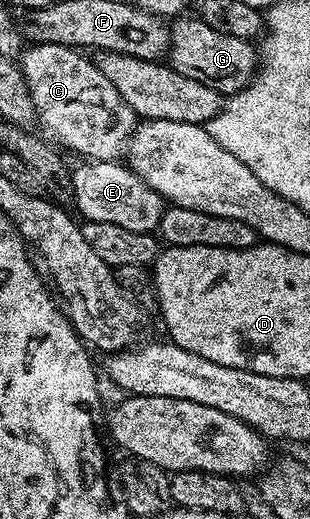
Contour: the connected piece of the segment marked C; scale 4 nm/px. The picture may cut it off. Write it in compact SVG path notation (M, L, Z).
M39 42L28 47L30 50L19 59L19 69L22 76L25 78L26 88L29 89L29 96L34 104L34 112L36 114L36 121L39 126L46 130L48 137L52 139L54 143L66 146L69 150L74 150L77 154L82 154L80 157L85 160L92 160L95 162L116 162L126 157L129 149L129 137L133 135L134 130L139 125L139 119L137 113L127 105L124 100L119 96L119 92L115 92L115 84L111 84L111 80L107 80L107 76L103 76L103 72L97 67L96 61L84 58L80 49L71 46L60 46L58 42Z

